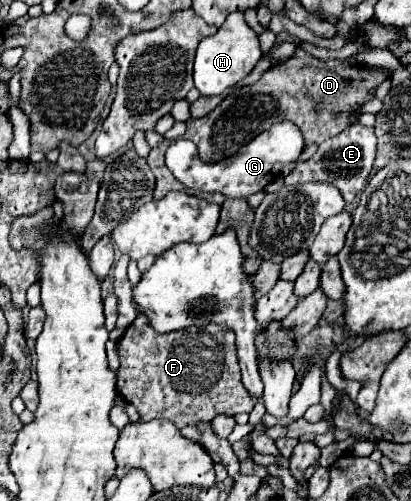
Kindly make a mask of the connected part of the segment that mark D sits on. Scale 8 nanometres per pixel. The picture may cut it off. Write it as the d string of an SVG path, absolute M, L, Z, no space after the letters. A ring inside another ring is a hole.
M299 48L295 50L295 54L287 60L287 62L279 62L275 66L271 66L255 84L251 86L243 86L237 88L235 92L231 92L213 112L209 112L203 118L189 118L187 120L187 132L183 134L183 138L193 140L199 148L199 156L203 162L219 162L227 156L233 156L241 146L245 146L251 138L255 138L257 134L261 134L265 128L269 128L275 120L283 120L283 118L291 118L303 132L305 138L305 146L311 142L325 142L327 138L335 136L337 132L341 132L343 128L347 128L349 124L355 122L357 118L357 106L361 106L363 102L371 100L371 90L383 82L387 76L385 74L367 74L363 66L357 64L345 64L343 60L317 60L311 54L303 54ZM335 112L341 114L339 122L333 118Z

